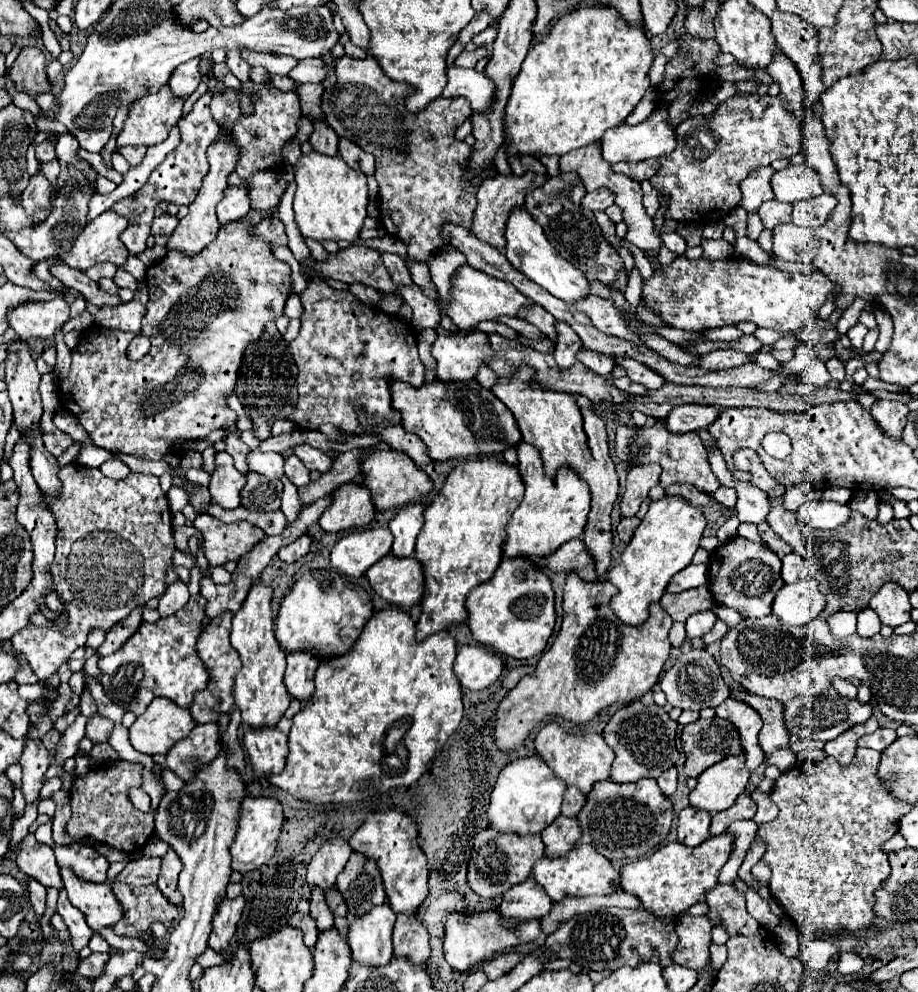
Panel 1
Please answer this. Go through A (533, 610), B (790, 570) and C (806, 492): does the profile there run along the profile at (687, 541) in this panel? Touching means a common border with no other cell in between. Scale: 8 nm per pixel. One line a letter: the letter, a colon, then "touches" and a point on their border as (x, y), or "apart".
A: apart
B: apart
C: apart

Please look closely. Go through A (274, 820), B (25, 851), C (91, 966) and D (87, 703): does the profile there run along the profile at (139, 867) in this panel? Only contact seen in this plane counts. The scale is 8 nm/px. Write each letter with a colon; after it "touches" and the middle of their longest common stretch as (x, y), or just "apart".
A: apart
B: apart
C: apart
D: apart

